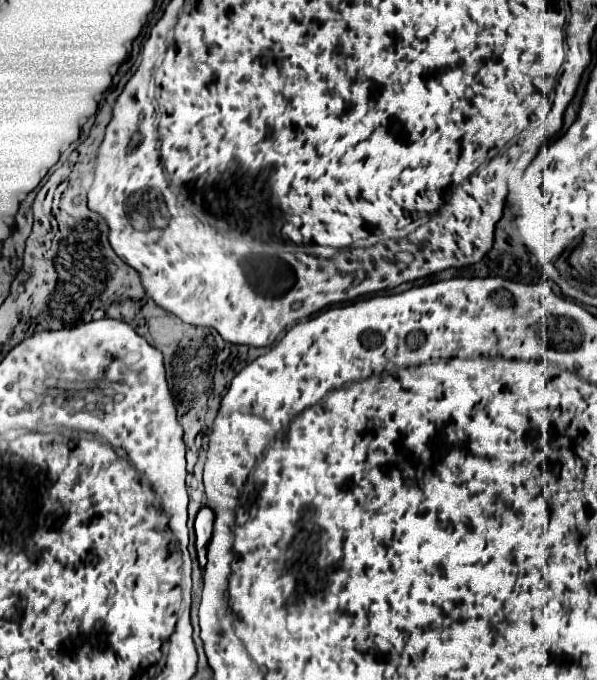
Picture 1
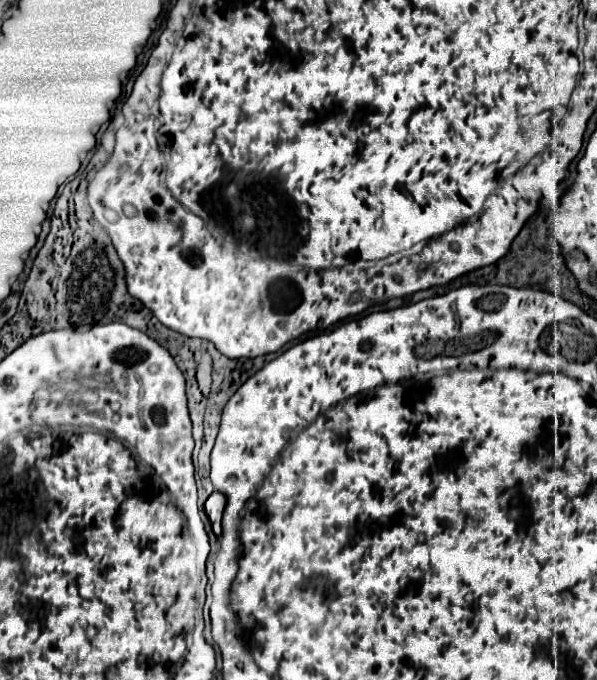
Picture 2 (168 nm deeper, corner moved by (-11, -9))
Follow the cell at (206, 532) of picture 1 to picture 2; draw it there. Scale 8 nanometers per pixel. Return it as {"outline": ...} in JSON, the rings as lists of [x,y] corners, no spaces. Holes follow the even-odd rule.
{"outline":[[[213,493],[207,503],[205,503],[205,513],[213,525],[213,531],[217,535],[221,535],[221,517],[223,517],[223,509],[225,509],[225,497],[221,493]]]}

